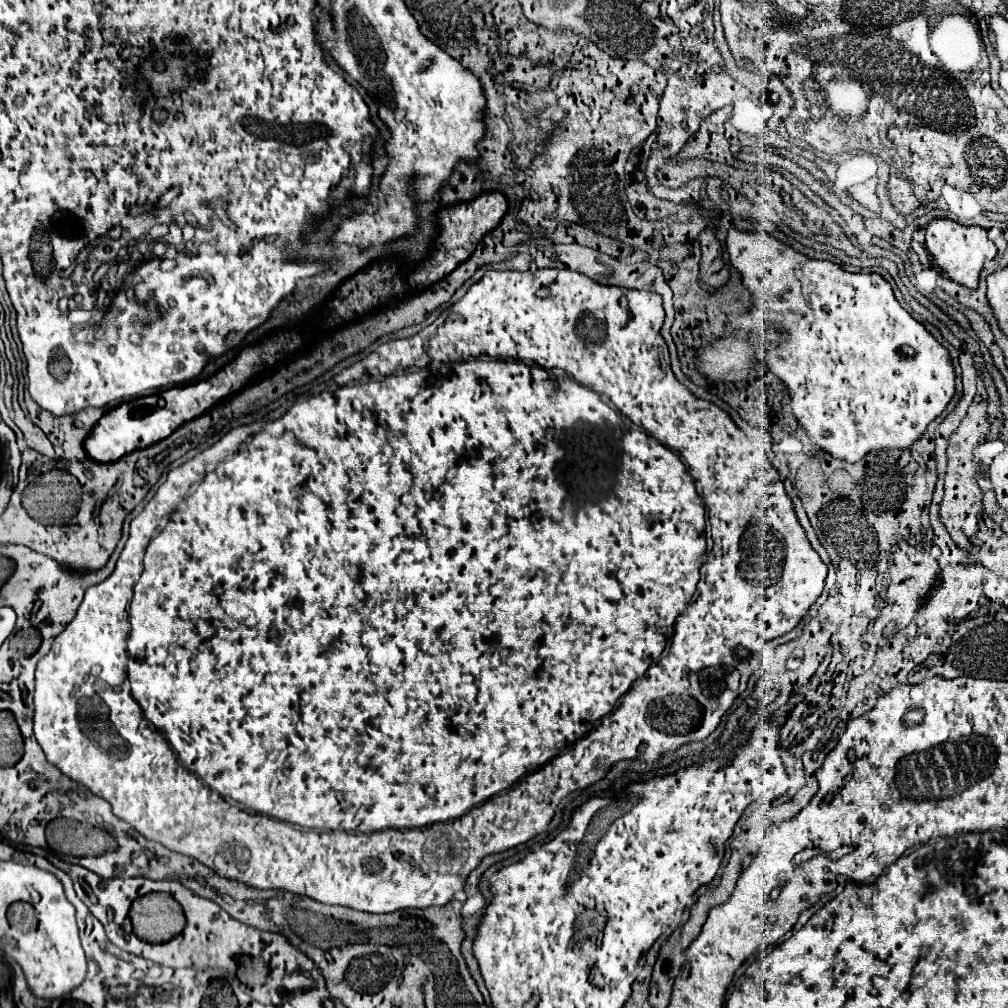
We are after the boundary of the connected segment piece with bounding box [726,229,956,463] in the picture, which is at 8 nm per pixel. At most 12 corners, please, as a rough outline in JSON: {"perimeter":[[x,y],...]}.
{"perimeter":[[726,247],[764,363],[828,455],[916,443],[948,351],[878,273]]}

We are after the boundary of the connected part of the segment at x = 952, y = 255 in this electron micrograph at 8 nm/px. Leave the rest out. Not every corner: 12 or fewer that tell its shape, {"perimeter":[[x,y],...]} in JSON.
{"perimeter":[[932,219],[926,247],[954,283],[976,289],[996,245],[982,227]]}

